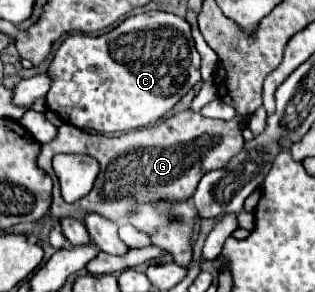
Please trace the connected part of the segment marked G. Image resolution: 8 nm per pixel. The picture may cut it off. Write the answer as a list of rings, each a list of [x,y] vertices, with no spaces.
[[[185,110],[169,116],[167,120],[141,128],[123,136],[103,136],[103,134],[87,134],[71,124],[61,124],[57,136],[41,144],[39,166],[53,174],[51,158],[59,152],[69,154],[89,154],[99,160],[101,172],[95,182],[95,188],[83,196],[81,200],[67,204],[59,192],[59,186],[53,186],[53,204],[51,214],[57,218],[77,216],[83,212],[95,210],[105,218],[127,218],[131,208],[143,202],[157,202],[163,198],[171,200],[187,200],[193,196],[199,178],[203,174],[227,166],[229,158],[233,158],[243,148],[243,130],[249,126],[249,116],[235,116],[233,120],[215,120],[205,118],[199,112]]]

